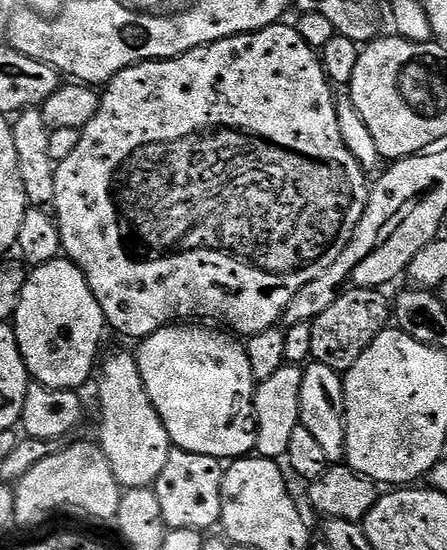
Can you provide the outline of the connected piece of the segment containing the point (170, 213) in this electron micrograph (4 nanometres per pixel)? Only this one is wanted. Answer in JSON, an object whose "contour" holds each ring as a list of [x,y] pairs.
{"contour":[[[281,23],[260,29],[257,33],[240,33],[236,37],[222,39],[218,43],[210,43],[206,47],[198,47],[186,55],[175,57],[169,61],[144,61],[141,65],[131,65],[118,75],[114,75],[111,81],[103,86],[100,106],[94,119],[90,119],[88,126],[80,130],[78,147],[74,147],[74,152],[66,155],[66,159],[56,166],[52,205],[54,206],[56,226],[60,229],[60,243],[67,260],[73,261],[84,272],[84,278],[90,291],[94,291],[94,299],[98,299],[98,307],[102,307],[105,322],[111,328],[113,325],[122,336],[143,339],[164,326],[180,323],[185,319],[203,319],[205,322],[215,323],[233,334],[251,335],[273,328],[283,318],[286,307],[290,307],[290,299],[294,299],[294,295],[298,295],[298,291],[302,291],[302,287],[306,287],[306,283],[314,283],[314,279],[318,279],[318,275],[322,275],[322,271],[326,271],[326,267],[333,265],[338,259],[338,255],[342,255],[342,251],[350,243],[350,239],[362,219],[364,208],[368,206],[369,192],[369,178],[362,166],[354,159],[354,155],[350,155],[350,151],[342,139],[342,131],[338,131],[334,86],[328,80],[328,74],[324,72],[323,60],[318,56],[317,50],[309,47],[306,39],[302,39],[302,35],[295,27],[288,23]]]}

